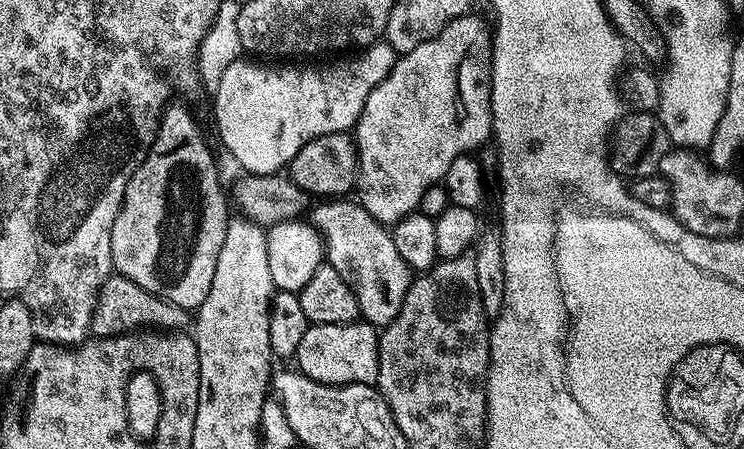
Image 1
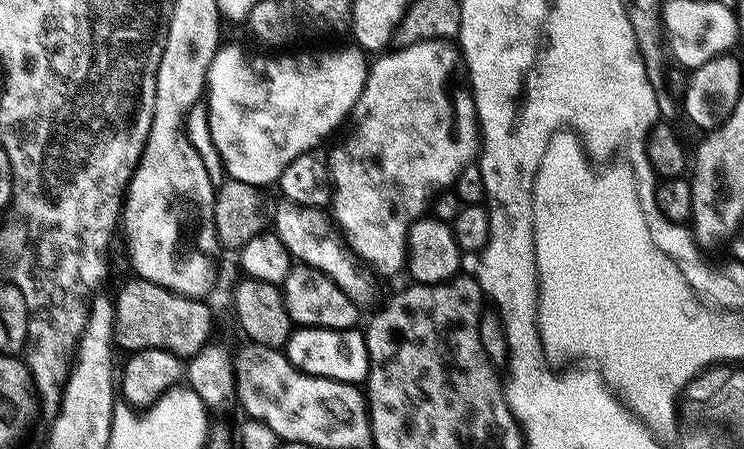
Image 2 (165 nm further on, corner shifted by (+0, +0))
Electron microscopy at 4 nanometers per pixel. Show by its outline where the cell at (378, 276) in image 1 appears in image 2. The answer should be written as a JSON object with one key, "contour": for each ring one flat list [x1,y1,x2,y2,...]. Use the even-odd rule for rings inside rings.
{"contour":[[280,198,277,201,276,209,273,212,271,209,270,212,270,224,278,239,286,246,293,261,308,264,312,268,317,268,319,272,325,272,354,301,359,301,360,296,370,295,372,284,368,281,369,273,360,272,361,265,357,257,345,247,341,237,334,231,329,213,323,208,302,206,292,200]]}

